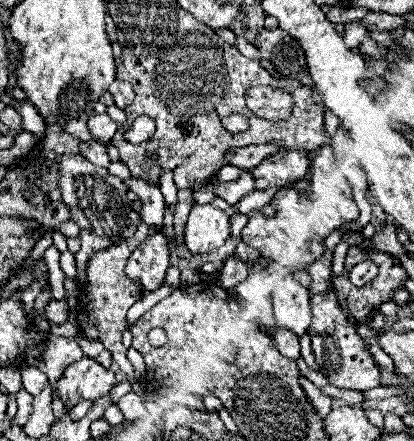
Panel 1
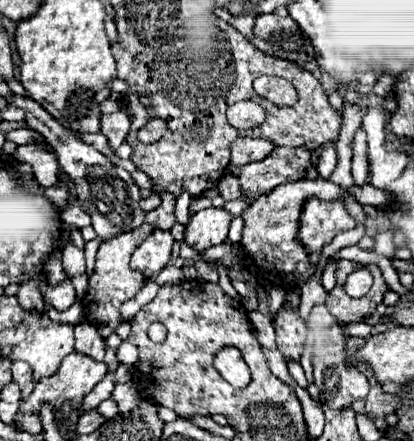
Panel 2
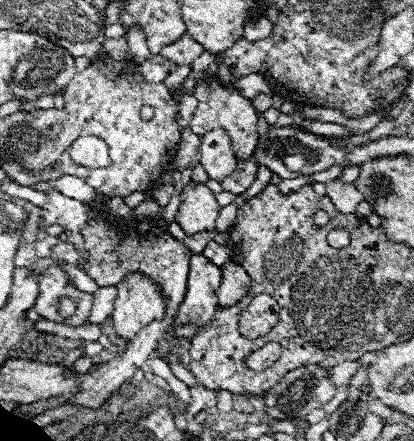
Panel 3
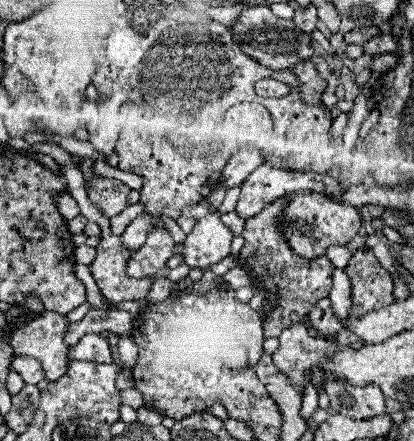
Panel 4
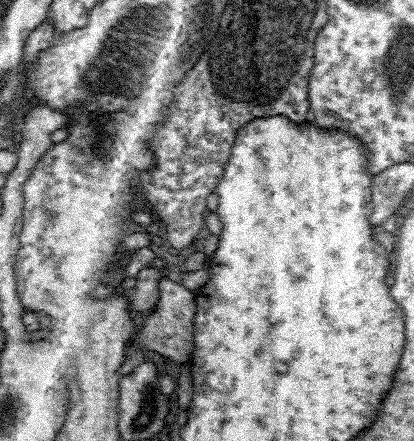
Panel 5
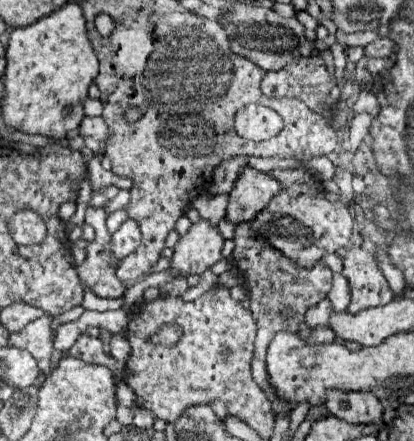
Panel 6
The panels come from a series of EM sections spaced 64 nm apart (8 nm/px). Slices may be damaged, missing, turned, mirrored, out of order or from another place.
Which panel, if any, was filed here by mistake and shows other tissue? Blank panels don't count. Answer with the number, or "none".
5

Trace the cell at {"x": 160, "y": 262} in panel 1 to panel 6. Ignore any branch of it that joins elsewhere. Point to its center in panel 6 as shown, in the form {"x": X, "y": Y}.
{"x": 179, "y": 69}

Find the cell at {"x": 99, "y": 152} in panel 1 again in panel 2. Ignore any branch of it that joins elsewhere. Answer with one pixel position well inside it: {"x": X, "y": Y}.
{"x": 99, "y": 141}

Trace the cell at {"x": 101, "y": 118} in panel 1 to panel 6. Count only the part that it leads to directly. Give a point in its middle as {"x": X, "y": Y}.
{"x": 94, "y": 132}

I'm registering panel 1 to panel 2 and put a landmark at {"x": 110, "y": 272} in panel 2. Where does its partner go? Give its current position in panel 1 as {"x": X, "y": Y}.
{"x": 104, "y": 283}

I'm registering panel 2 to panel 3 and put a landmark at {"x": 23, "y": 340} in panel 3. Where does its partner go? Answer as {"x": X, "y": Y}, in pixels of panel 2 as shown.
{"x": 412, "y": 296}

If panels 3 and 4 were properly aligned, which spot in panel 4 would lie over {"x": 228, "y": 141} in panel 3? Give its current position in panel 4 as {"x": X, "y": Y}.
{"x": 138, "y": 256}

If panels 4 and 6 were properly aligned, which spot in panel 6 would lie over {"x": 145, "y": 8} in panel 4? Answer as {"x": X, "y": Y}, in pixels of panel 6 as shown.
{"x": 151, "y": 9}

